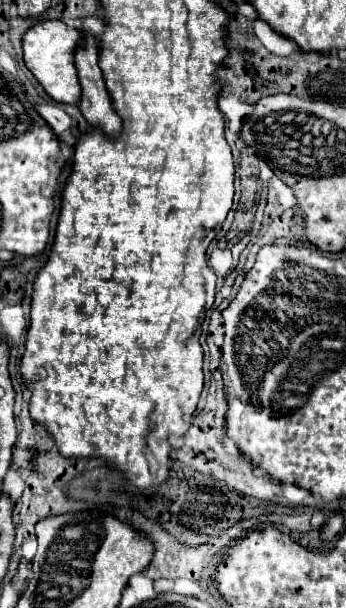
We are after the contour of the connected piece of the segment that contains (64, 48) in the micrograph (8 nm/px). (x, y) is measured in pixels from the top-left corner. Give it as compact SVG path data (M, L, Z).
M41 20L23 36L23 60L55 102L77 104L81 100L81 84L75 70L75 50L81 44L81 38L81 30L69 28L61 20Z

